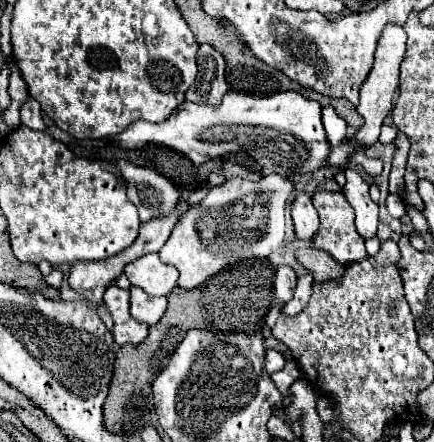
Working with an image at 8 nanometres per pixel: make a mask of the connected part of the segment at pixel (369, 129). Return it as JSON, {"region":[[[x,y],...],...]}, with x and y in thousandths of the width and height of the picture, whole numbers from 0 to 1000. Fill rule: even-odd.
{"region":[[[889,54],[876,86],[871,86],[871,109],[866,109],[866,136],[862,149],[843,176],[843,186],[829,199],[829,235],[825,235],[825,258],[839,267],[839,285],[820,299],[811,317],[834,321],[839,330],[857,330],[871,321],[876,308],[876,285],[889,267],[889,258],[903,249],[903,226],[908,208],[917,204],[917,167],[922,167],[922,140],[935,118],[935,72],[917,54]]]}

